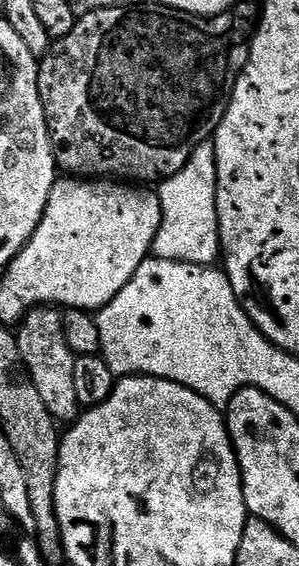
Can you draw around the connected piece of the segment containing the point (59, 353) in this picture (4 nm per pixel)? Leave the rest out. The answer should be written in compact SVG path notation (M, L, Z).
M53 305L36 307L17 324L16 338L22 363L30 374L32 385L36 385L36 393L40 393L40 401L44 401L44 409L48 409L59 424L69 425L78 418L80 408L76 397L76 357L64 338L62 317L63 312Z

